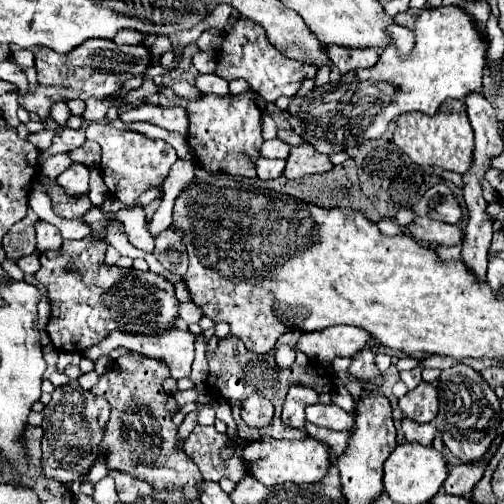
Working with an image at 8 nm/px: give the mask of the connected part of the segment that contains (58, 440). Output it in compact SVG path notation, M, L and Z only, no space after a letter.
M76 380L56 388L52 400L44 406L44 436L42 436L42 468L48 478L70 482L88 474L98 458L98 444L104 436L104 426L110 416L110 406L104 398L84 390Z

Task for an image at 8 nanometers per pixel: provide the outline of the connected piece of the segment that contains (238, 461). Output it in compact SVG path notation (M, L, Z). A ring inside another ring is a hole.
M196 426L188 440L184 442L184 452L190 460L194 460L204 476L204 480L218 482L220 478L230 478L232 482L240 482L246 474L246 462L242 462L242 446L246 442L240 440L238 450L230 460L220 460L218 452L222 446L226 446L228 438L224 434L218 434L214 426Z

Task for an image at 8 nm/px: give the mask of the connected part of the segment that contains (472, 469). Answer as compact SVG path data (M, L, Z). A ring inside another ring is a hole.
M476 462L472 466L458 464L456 468L450 470L450 474L442 486L444 492L454 494L454 496L468 496L472 492L472 488L476 486L476 482L482 478L484 468L486 468L484 462Z

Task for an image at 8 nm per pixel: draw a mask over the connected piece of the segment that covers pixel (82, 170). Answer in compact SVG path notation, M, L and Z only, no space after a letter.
M72 162L68 170L58 176L58 184L70 194L86 194L88 192L88 166Z

